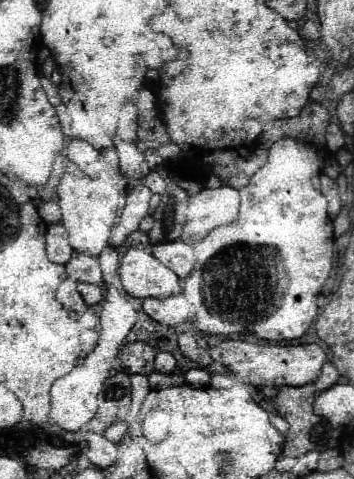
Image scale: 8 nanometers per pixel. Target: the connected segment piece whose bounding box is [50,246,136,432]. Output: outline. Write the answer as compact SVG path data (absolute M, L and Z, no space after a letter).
M106 246L100 252L98 262L100 262L100 270L102 270L102 276L104 276L104 286L106 286L106 296L102 300L102 310L100 310L98 342L86 354L86 358L72 368L72 372L68 372L66 376L54 380L52 382L52 388L50 388L50 402L52 402L50 418L52 418L52 422L58 428L62 428L66 432L84 428L92 420L92 416L96 414L96 392L100 390L100 386L108 378L108 372L112 368L112 362L114 362L114 358L118 354L118 346L122 344L122 340L126 338L126 334L130 332L130 328L136 324L136 310L134 310L130 298L126 294L122 294L114 286L114 278L118 274L118 266L120 264L119 254L116 252L116 248Z

